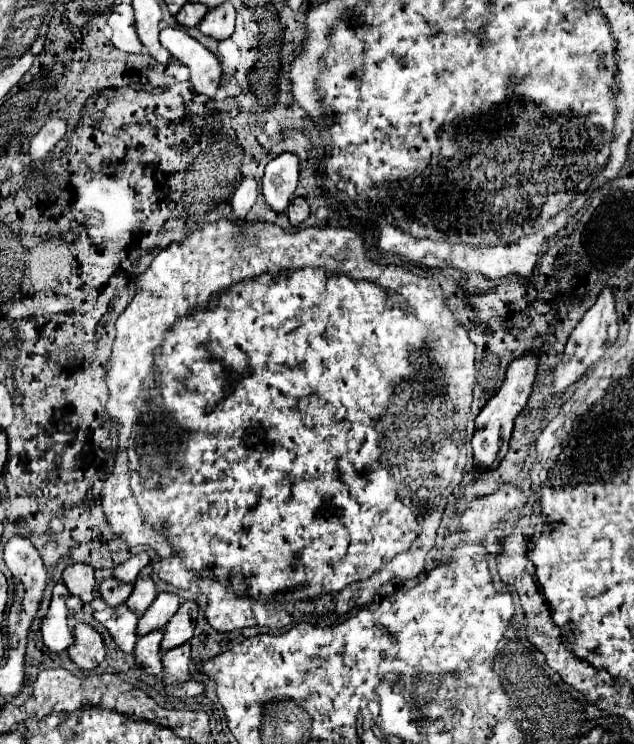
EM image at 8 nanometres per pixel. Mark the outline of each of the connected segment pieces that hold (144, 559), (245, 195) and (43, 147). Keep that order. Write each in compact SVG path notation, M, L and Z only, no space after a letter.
M142 551L142 553L136 553L134 557L130 557L128 561L124 561L122 565L114 567L112 569L112 577L116 577L120 583L134 583L134 579L138 577L140 569L146 567L150 563L150 557Z
M246 177L240 187L236 189L234 193L234 199L232 199L232 209L234 209L234 215L238 219L244 219L250 211L250 207L256 203L256 197L258 197L258 183L254 177Z
M51 118L46 125L32 137L30 141L30 155L34 159L42 159L50 153L50 149L64 137L67 130L66 121L59 118Z

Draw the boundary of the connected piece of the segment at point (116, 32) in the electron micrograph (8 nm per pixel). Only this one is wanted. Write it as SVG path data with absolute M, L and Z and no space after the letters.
M118 5L114 13L108 17L108 25L112 29L112 45L126 53L142 53L144 47L136 33L134 11L130 5Z

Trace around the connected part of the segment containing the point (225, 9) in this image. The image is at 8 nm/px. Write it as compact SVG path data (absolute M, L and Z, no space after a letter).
M224 1L222 5L216 5L212 9L208 9L208 13L204 15L204 19L200 21L200 31L204 35L210 35L218 41L228 39L234 33L234 7L230 1Z

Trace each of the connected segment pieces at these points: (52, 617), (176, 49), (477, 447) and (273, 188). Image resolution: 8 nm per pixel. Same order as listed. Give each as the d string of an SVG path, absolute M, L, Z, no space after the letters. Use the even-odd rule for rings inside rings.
M56 583L50 607L48 607L48 611L42 619L42 627L40 627L44 645L56 653L64 651L64 649L68 649L68 645L72 645L72 631L68 627L68 613L66 613L68 597L70 597L70 593L68 593L66 585Z
M172 27L160 33L160 43L190 69L192 73L190 81L198 93L208 97L216 95L222 77L222 67L212 51L208 51L186 31L172 29Z
M536 337L532 349L526 351L522 357L516 357L508 365L506 379L504 379L500 391L486 403L486 407L476 417L476 431L474 431L474 437L472 437L472 447L474 447L476 467L480 471L496 469L500 465L500 461L504 459L506 451L508 451L508 441L510 441L510 435L512 435L514 419L522 413L522 409L526 407L526 401L532 393L532 385L534 385L536 371L538 371L538 353L540 353L542 345L544 345L542 337Z
M282 153L266 165L262 179L262 193L266 203L282 213L286 205L294 199L294 189L298 185L300 159L294 153Z

